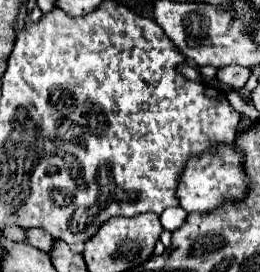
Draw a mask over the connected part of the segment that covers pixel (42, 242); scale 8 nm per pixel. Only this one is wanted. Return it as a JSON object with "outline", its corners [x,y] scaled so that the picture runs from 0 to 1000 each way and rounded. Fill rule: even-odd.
{"outline":[[[123,838],[123,846],[100,846],[100,875],[108,875],[108,890],[115,890],[131,912],[146,912],[146,919],[162,919],[162,926],[200,926],[208,875],[200,875],[185,853],[162,853],[162,846],[146,846],[146,838]]]}

